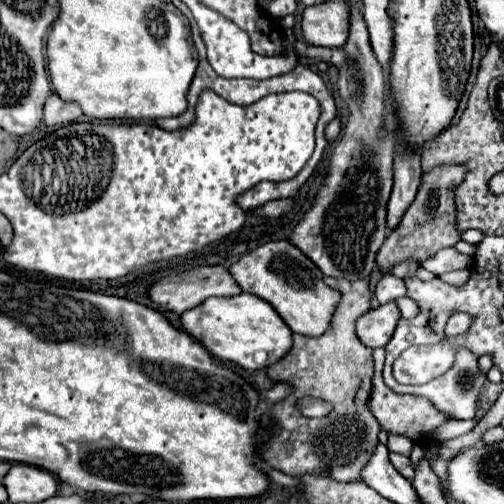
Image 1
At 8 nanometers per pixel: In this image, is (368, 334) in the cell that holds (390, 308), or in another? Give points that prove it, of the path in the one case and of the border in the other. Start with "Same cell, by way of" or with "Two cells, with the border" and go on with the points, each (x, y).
Same cell, by way of (380, 329)

